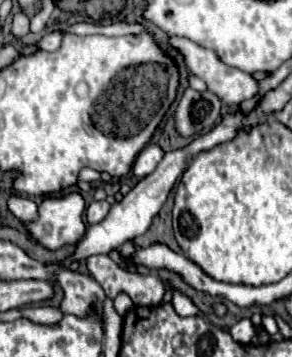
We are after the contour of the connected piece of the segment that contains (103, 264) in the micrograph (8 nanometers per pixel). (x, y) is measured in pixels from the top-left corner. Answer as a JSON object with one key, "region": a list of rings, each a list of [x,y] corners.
{"region":[[[107,254],[89,256],[87,270],[111,298],[125,292],[137,306],[157,306],[157,302],[163,302],[165,286],[157,276],[125,272]]]}

